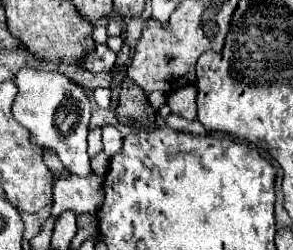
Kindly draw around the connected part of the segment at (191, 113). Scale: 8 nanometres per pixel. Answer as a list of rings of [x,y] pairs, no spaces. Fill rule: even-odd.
[[[184,86],[168,94],[166,104],[172,108],[174,114],[180,114],[188,120],[196,118],[196,86]]]

